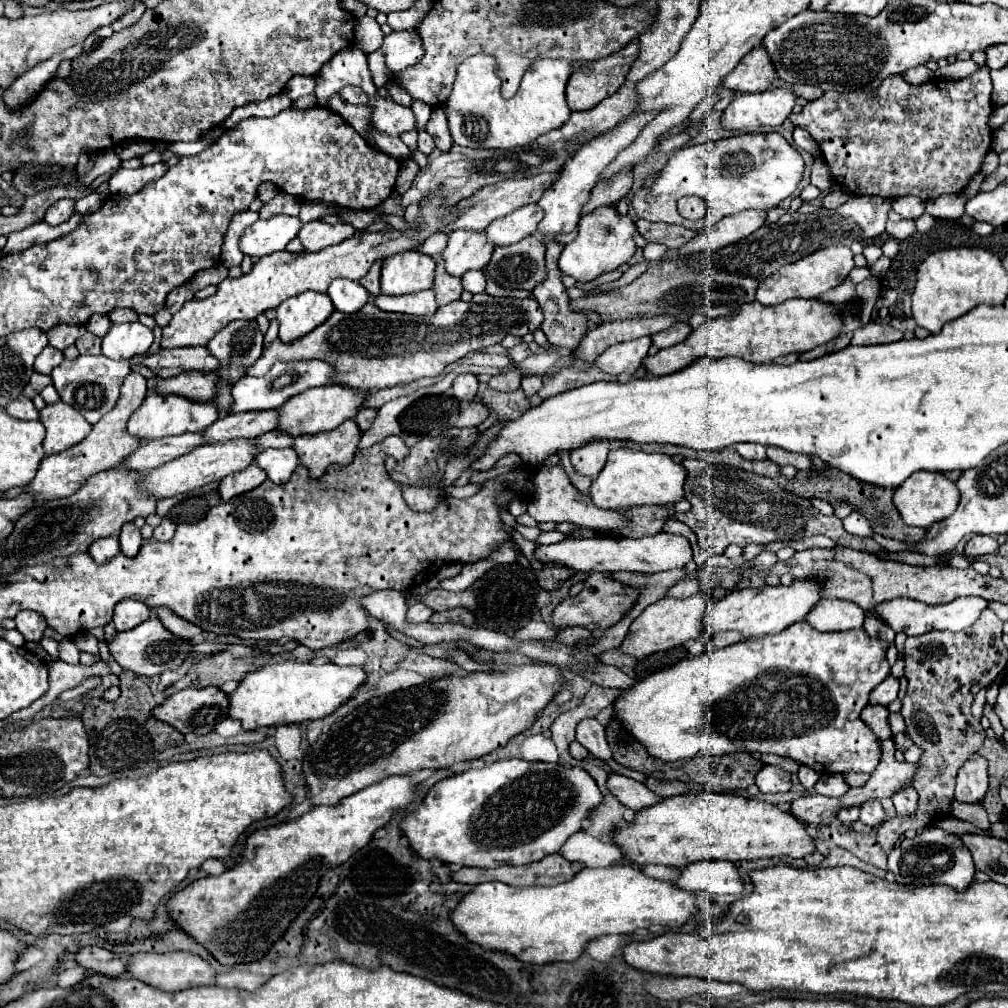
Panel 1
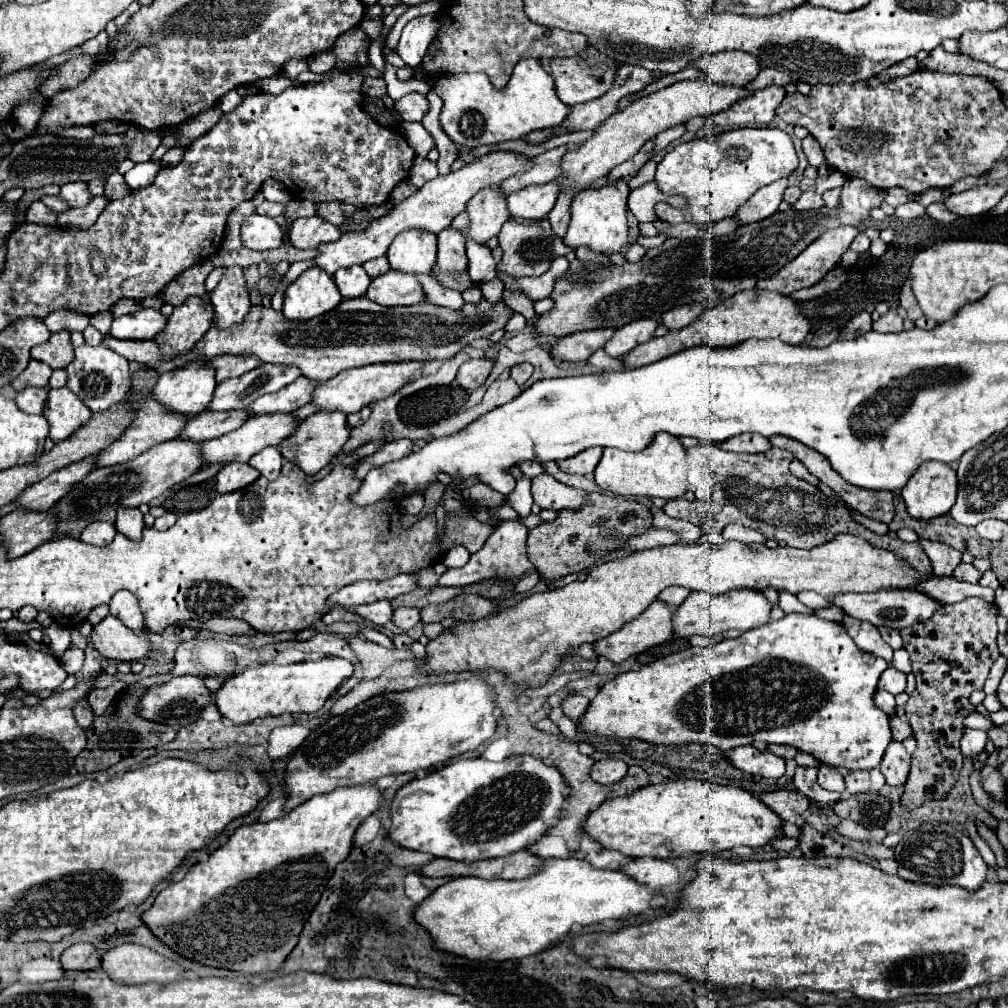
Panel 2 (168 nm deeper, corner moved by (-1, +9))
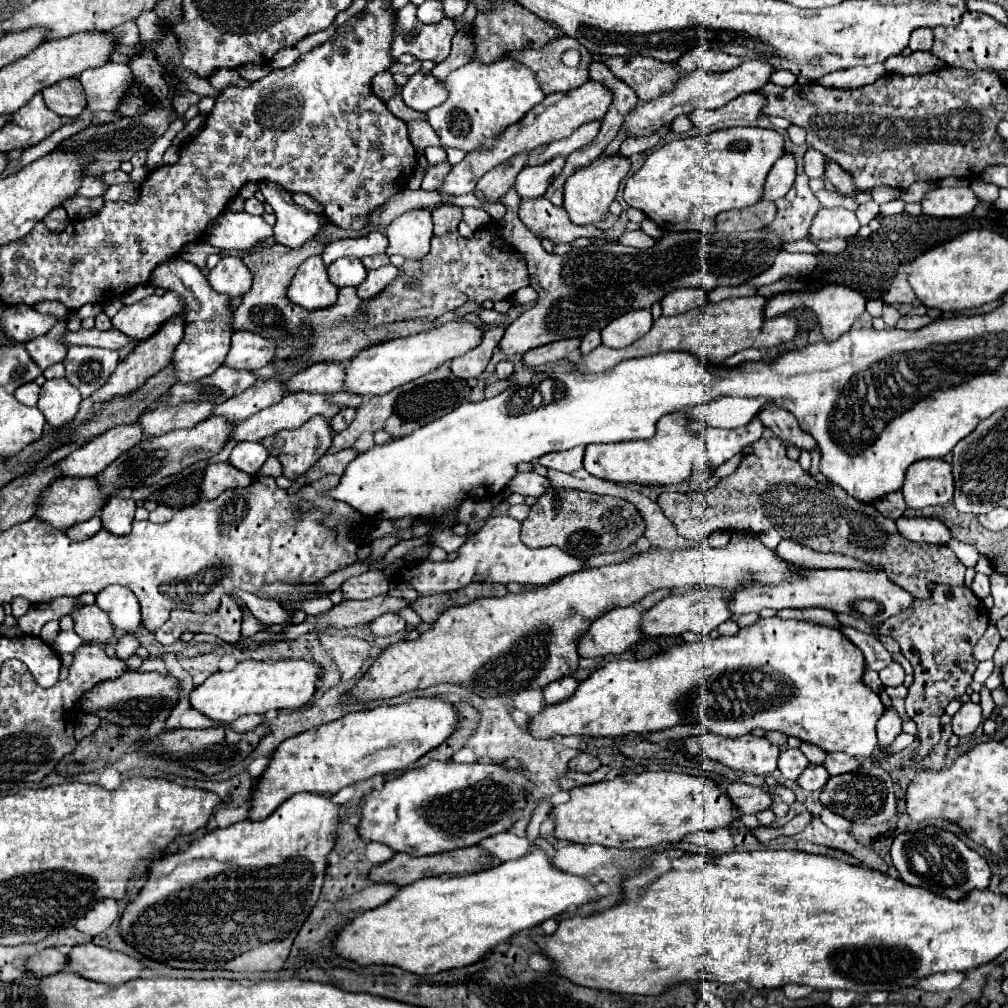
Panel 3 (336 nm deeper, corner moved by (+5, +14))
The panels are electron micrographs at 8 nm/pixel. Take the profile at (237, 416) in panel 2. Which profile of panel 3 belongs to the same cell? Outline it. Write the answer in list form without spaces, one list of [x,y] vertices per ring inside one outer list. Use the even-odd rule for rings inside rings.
[[[270,378],[264,382],[256,382],[256,386],[252,386],[250,390],[244,390],[236,398],[230,398],[228,402],[214,406],[212,414],[224,416],[230,424],[236,424],[240,420],[250,418],[260,408],[268,408],[268,406],[280,402],[282,396],[284,396],[284,390],[280,386],[280,380]]]

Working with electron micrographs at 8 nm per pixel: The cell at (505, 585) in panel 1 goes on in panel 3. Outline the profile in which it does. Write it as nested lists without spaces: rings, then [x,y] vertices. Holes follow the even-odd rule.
[[[376,596],[370,600],[344,600],[338,606],[334,606],[332,610],[318,614],[318,616],[308,616],[308,620],[304,624],[292,624],[284,630],[284,634],[280,638],[284,640],[294,640],[306,632],[312,632],[316,628],[324,628],[324,626],[336,626],[336,628],[348,628],[348,626],[358,626],[358,624],[366,624],[376,620],[380,614],[384,612],[398,612],[402,608],[410,606],[408,600],[404,598],[394,598],[394,596]]]

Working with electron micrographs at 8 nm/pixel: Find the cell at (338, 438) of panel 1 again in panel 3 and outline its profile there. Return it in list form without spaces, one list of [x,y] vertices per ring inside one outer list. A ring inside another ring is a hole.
[[[312,416],[296,430],[282,430],[262,440],[266,450],[282,462],[284,476],[300,478],[330,448],[334,430],[324,416]]]

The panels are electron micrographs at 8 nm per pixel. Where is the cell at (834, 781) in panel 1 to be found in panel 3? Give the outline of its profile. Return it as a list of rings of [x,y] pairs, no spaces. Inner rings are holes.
[[[810,764],[808,770],[804,770],[802,776],[798,778],[798,784],[804,790],[822,790],[826,786],[828,778],[830,778],[830,774],[828,774],[828,770],[824,770],[824,766]]]

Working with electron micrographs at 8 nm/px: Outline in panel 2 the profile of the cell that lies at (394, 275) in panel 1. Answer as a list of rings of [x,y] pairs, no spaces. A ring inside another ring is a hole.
[[[422,229],[402,231],[388,249],[388,261],[396,271],[428,275],[436,265],[436,235]]]

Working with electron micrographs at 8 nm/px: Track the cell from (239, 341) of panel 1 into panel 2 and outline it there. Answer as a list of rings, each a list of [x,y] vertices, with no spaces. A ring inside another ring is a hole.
[[[226,267],[220,283],[210,291],[210,301],[218,313],[218,327],[226,329],[230,325],[242,323],[250,311],[250,297],[242,267]]]

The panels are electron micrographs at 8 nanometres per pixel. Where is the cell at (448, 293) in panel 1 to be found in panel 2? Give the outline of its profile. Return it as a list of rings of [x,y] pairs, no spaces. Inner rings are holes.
[[[446,227],[438,233],[438,267],[442,271],[464,271],[468,265],[464,235],[458,229]]]

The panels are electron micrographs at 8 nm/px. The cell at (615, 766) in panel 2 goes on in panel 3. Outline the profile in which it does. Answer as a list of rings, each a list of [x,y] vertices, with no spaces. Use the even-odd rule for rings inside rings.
[[[582,752],[582,754],[578,754],[576,758],[572,758],[568,766],[570,766],[570,770],[574,770],[574,772],[594,772],[594,770],[598,770],[598,768],[602,766],[602,762],[600,762],[598,756],[588,754],[588,752]]]

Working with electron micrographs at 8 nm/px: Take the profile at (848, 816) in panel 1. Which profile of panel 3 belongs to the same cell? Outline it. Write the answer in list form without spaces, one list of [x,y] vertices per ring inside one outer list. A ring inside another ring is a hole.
[[[784,750],[778,758],[778,770],[782,772],[784,778],[788,780],[798,780],[798,776],[804,772],[804,768],[810,762],[804,758],[804,754],[800,750]]]

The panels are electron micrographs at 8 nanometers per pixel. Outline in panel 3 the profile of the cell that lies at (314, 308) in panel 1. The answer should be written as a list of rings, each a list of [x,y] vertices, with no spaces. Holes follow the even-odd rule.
[[[312,256],[300,264],[290,286],[288,298],[292,304],[306,310],[328,308],[338,298],[338,288],[328,280],[326,266],[320,256]]]

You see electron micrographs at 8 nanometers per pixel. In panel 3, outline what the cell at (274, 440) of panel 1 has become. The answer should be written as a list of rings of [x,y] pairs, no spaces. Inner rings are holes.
[[[336,392],[336,394],[328,396],[328,402],[334,404],[334,406],[354,406],[354,408],[358,408],[362,404],[362,396],[346,394],[346,392]]]

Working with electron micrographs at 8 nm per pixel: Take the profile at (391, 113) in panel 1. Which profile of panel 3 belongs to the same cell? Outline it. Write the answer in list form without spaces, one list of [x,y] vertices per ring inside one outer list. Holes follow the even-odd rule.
[[[416,72],[404,84],[402,100],[408,108],[426,114],[430,108],[434,108],[446,100],[446,90],[444,90],[444,84],[436,82],[436,78],[432,74]]]

